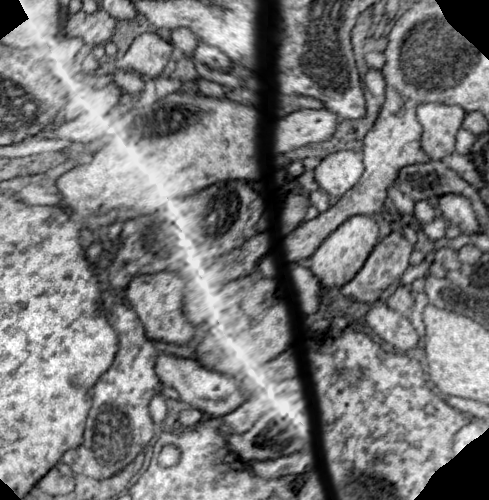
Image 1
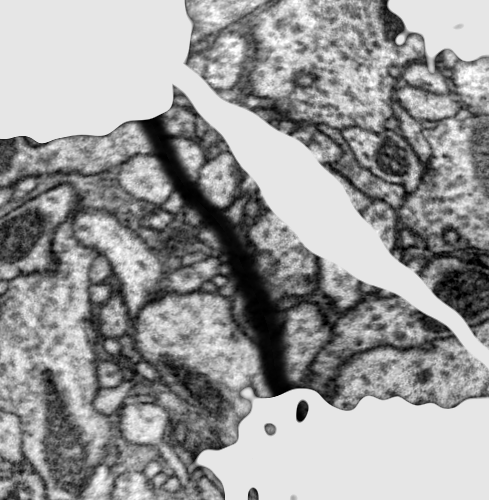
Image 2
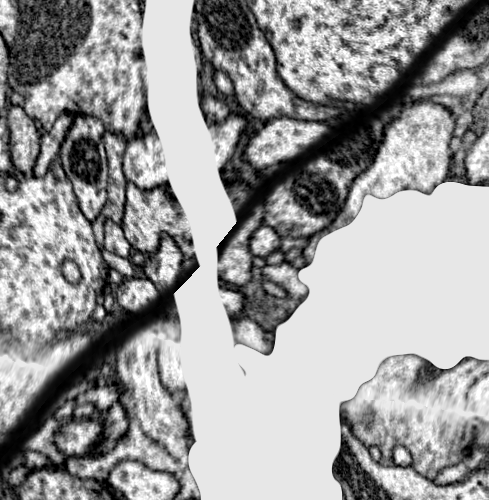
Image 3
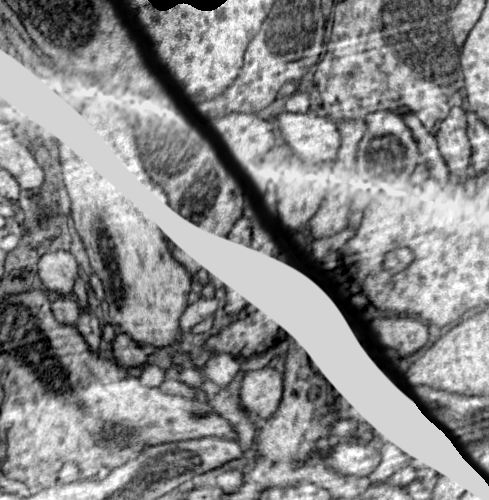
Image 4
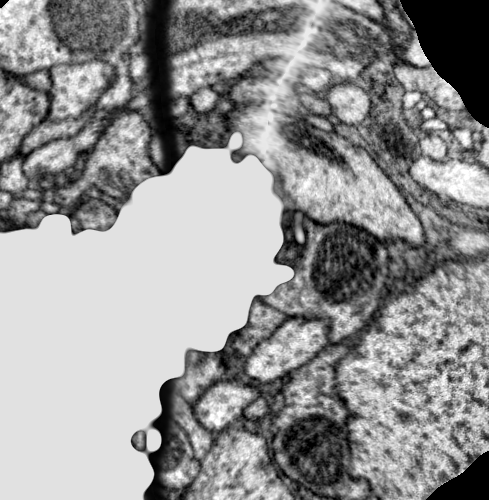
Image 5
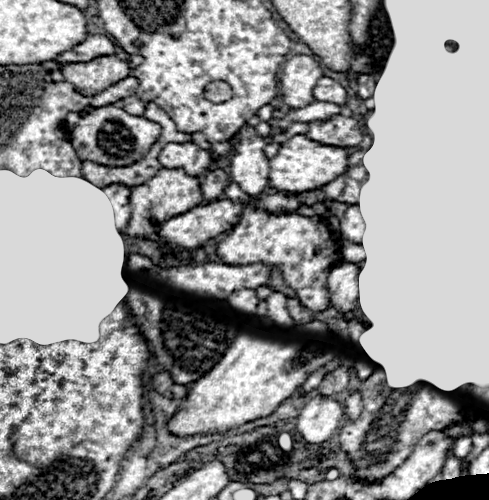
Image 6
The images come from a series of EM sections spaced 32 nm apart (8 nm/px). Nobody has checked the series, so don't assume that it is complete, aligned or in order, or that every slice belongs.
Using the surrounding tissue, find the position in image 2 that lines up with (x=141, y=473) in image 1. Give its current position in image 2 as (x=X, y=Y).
(x=481, y=250)

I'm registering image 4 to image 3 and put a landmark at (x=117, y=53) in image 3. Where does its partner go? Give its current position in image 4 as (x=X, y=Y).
(x=354, y=59)

